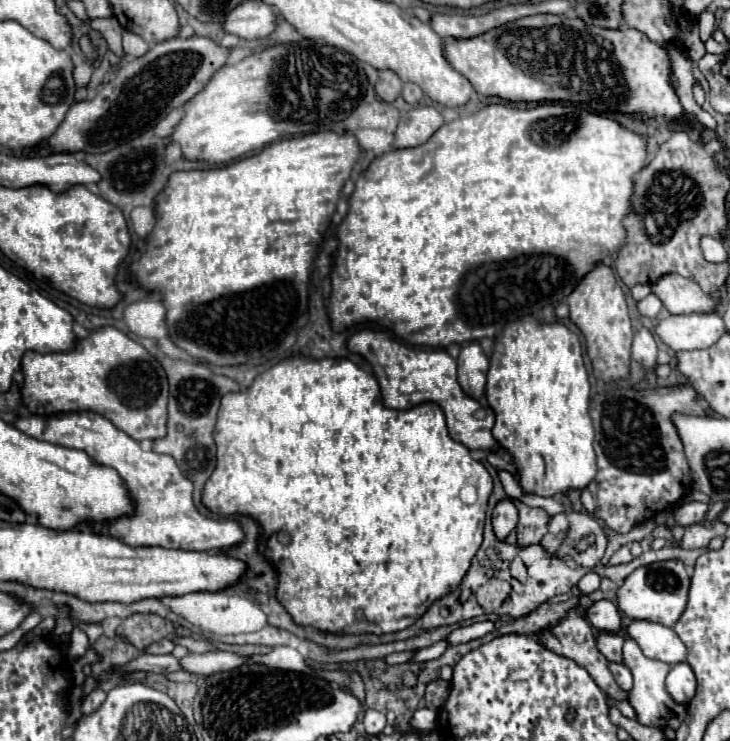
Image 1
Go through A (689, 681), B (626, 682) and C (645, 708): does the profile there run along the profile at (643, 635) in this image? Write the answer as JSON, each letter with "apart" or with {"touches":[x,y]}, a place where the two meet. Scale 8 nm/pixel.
{"A":{"touches":[676,663]},"B":"apart","C":{"touches":[643,652]}}

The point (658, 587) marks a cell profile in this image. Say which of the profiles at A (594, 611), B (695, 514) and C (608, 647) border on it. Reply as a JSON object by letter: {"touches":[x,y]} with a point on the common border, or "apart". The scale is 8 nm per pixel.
{"A":{"touches":[618,609]},"B":"apart","C":"apart"}

